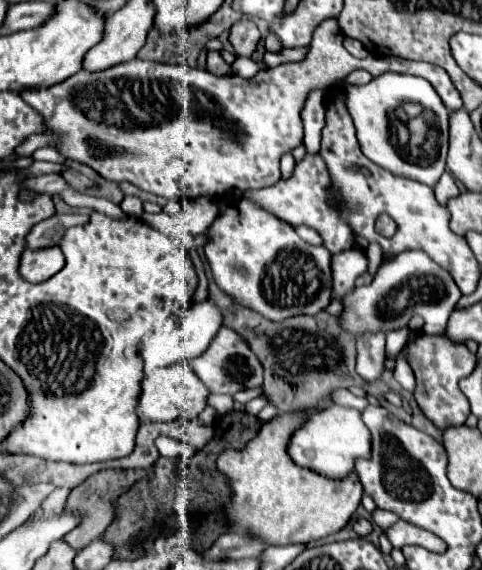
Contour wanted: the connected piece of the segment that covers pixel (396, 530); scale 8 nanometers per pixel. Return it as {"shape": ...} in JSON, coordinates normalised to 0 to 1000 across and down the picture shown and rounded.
{"shape":[[[824,912],[811,926],[799,930],[799,937],[807,951],[815,954],[815,961],[836,961],[846,954],[867,956],[902,970],[919,970],[927,963],[925,953],[915,944],[907,944],[902,937],[873,930],[836,912]]]}

